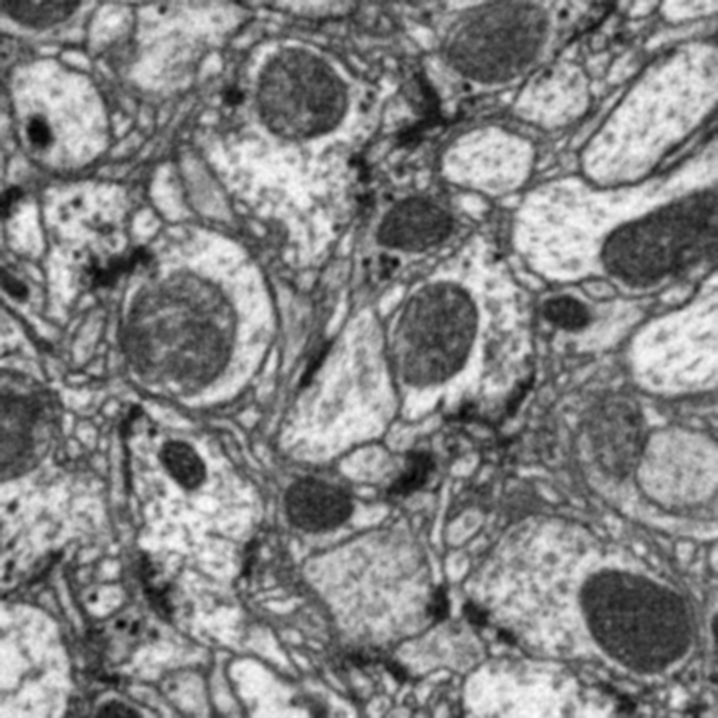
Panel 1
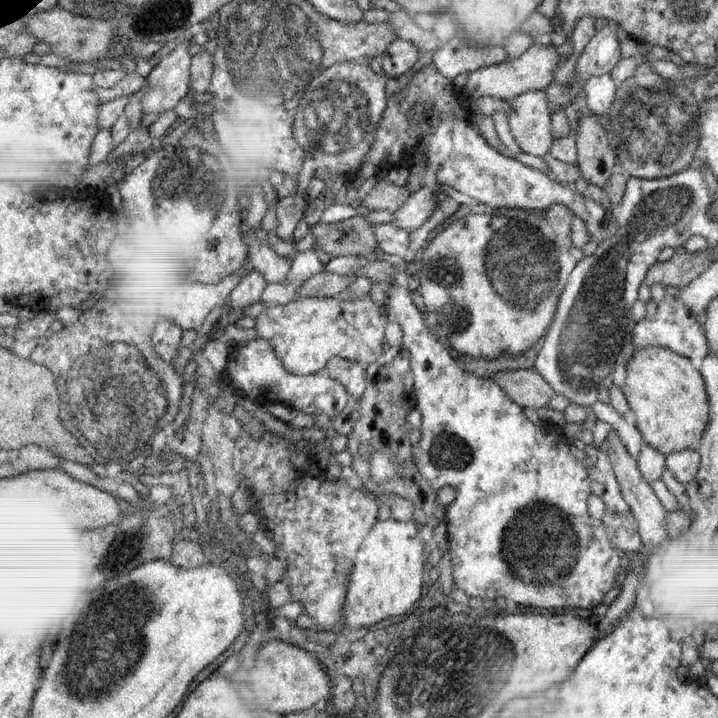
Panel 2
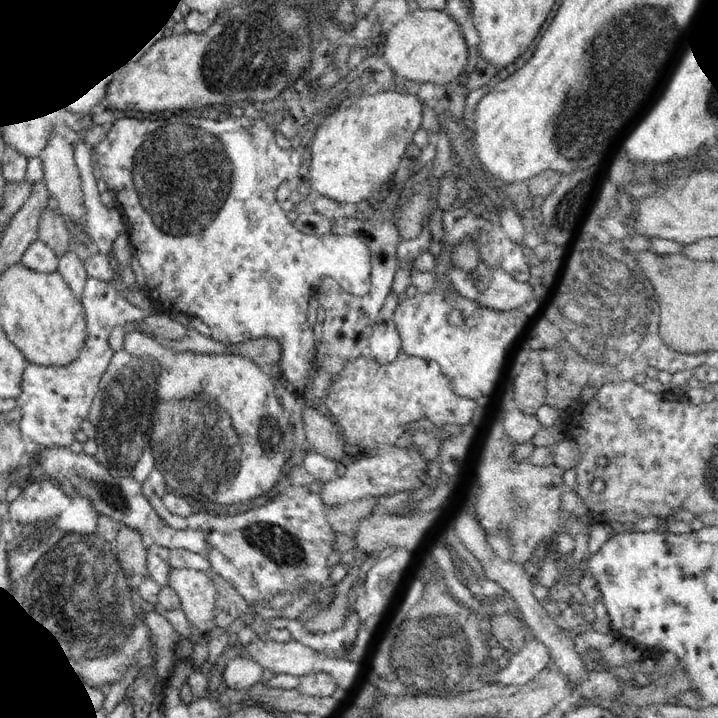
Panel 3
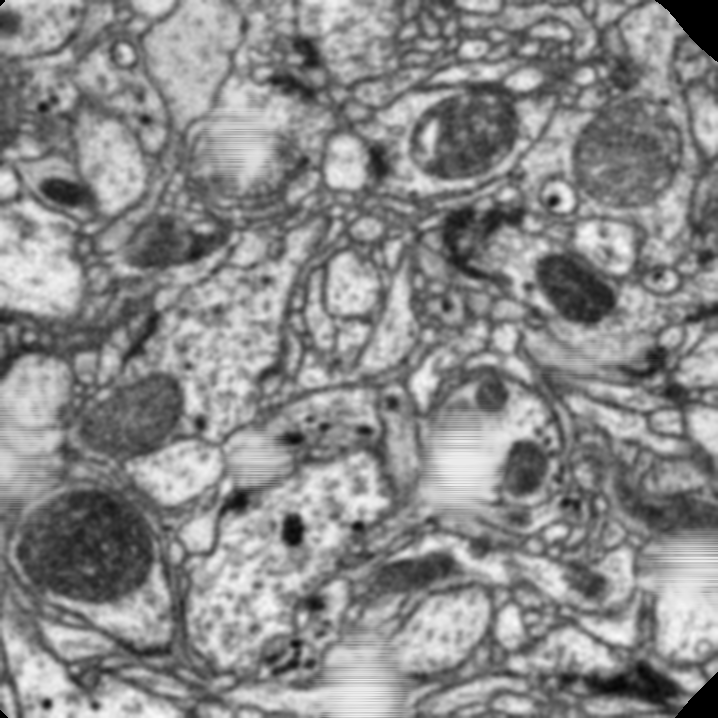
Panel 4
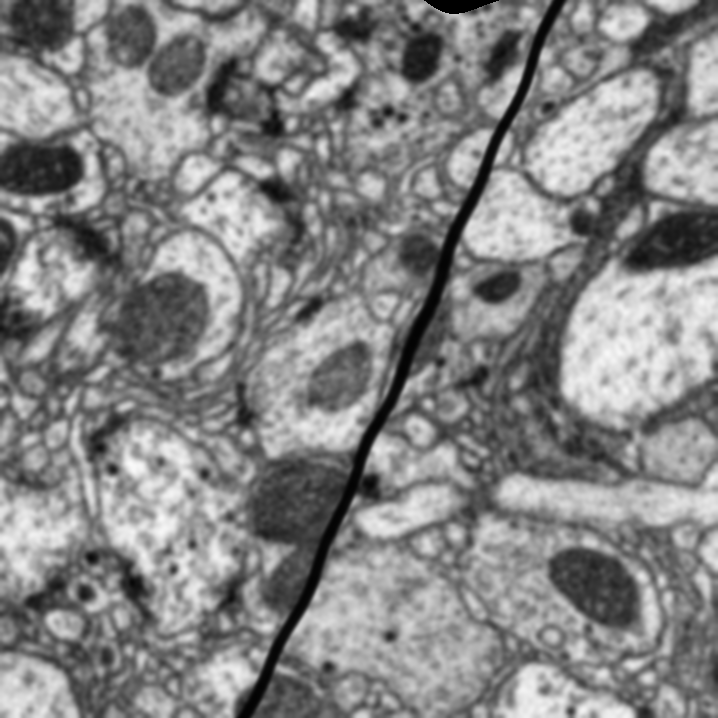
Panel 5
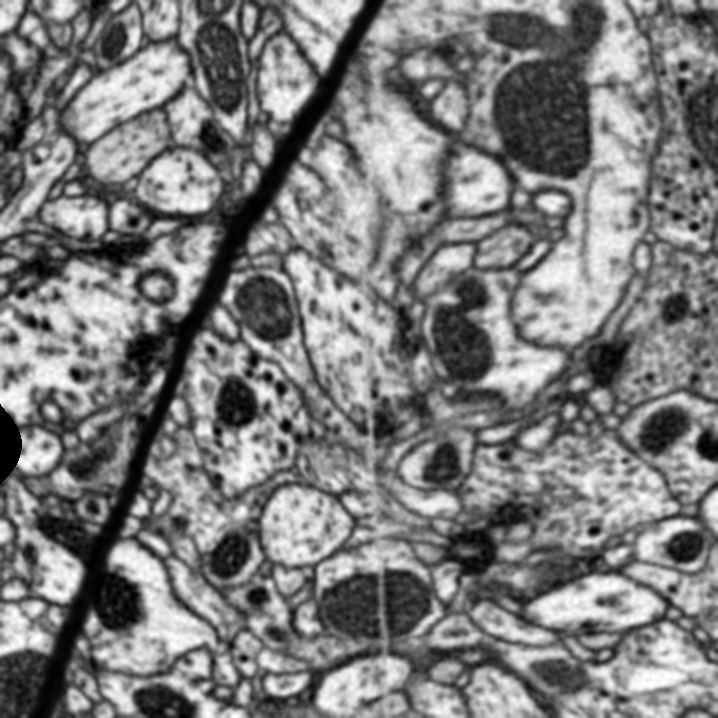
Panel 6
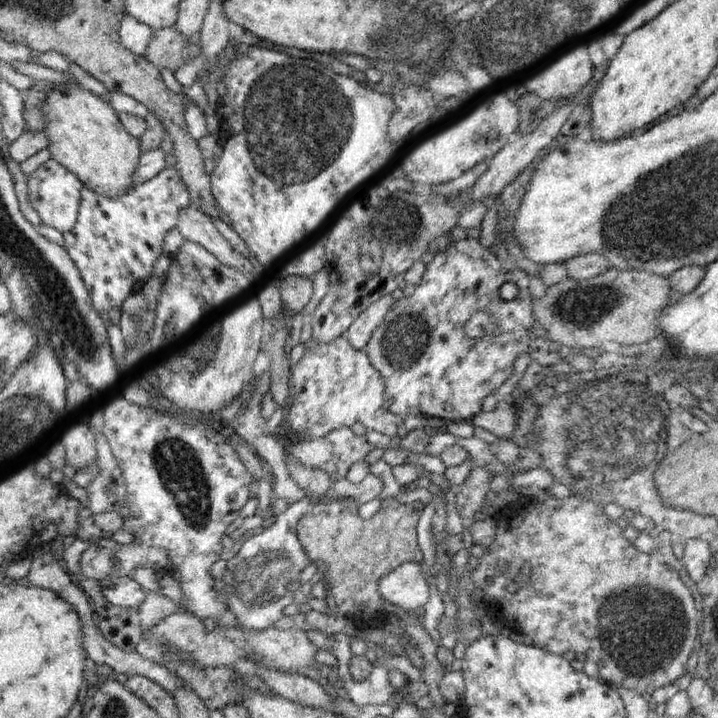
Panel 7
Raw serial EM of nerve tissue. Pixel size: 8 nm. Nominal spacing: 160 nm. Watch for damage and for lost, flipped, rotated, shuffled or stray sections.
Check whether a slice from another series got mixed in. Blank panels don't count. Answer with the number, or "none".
6

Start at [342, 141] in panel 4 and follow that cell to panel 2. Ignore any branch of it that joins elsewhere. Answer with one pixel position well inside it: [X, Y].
[186, 304]

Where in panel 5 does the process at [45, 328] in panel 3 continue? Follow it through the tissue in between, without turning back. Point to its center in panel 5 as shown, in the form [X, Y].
[17, 95]

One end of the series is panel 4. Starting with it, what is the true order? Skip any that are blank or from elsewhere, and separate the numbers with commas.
4, 2, 3, 7, 1, 5

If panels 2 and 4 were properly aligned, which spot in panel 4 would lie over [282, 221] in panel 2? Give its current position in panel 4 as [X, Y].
[460, 230]

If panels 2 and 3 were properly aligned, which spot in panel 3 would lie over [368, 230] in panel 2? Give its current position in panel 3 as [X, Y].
[367, 496]

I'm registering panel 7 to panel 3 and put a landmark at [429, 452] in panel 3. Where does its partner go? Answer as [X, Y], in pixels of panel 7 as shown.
[348, 449]

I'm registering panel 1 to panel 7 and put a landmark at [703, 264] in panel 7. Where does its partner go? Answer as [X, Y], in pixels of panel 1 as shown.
[706, 290]

